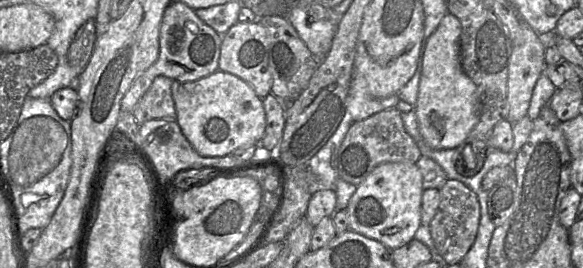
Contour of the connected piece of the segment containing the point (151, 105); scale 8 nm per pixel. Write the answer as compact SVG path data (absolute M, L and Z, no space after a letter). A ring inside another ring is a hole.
M163 75L153 80L132 111L139 126L151 119L176 120L176 109L171 93L173 81Z

